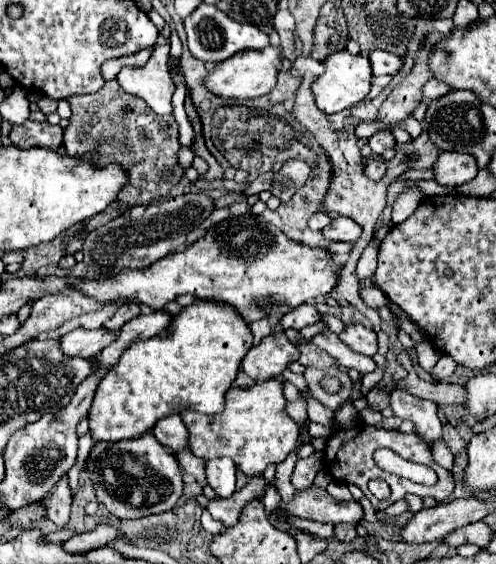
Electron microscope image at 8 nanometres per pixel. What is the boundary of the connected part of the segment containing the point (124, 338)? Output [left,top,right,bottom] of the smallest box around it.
[98,311,172,365]

